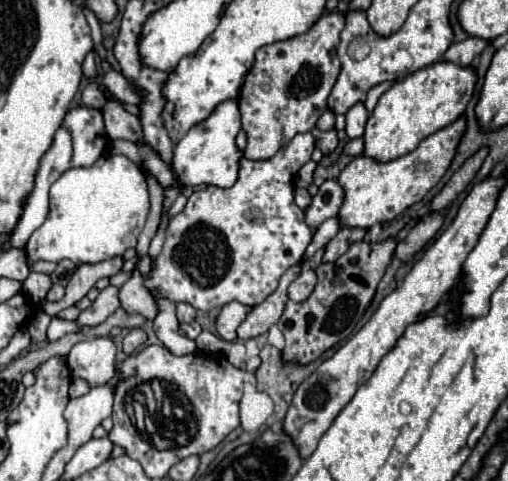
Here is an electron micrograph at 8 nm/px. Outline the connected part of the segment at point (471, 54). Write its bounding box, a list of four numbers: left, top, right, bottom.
[441,37,489,67]

